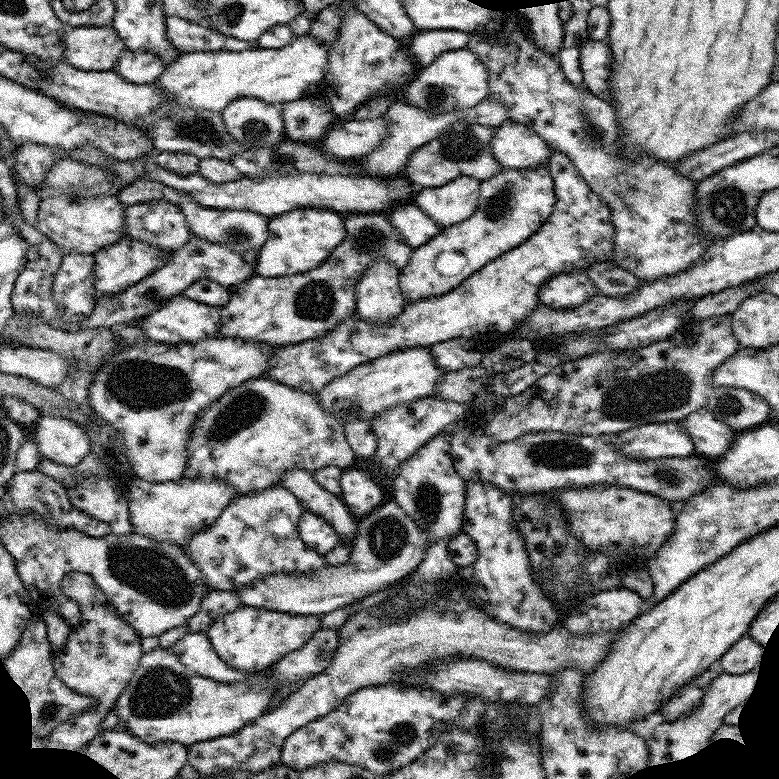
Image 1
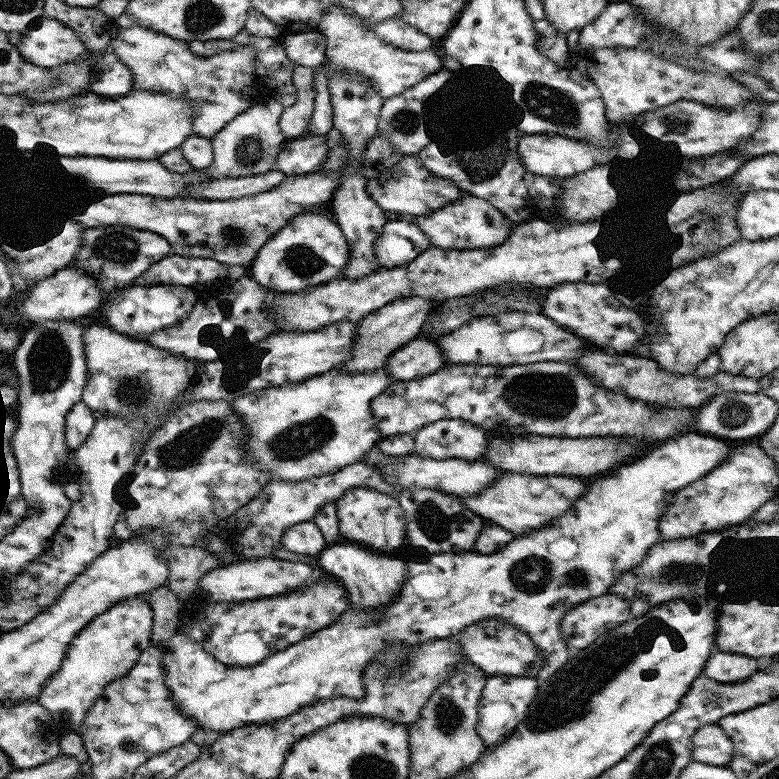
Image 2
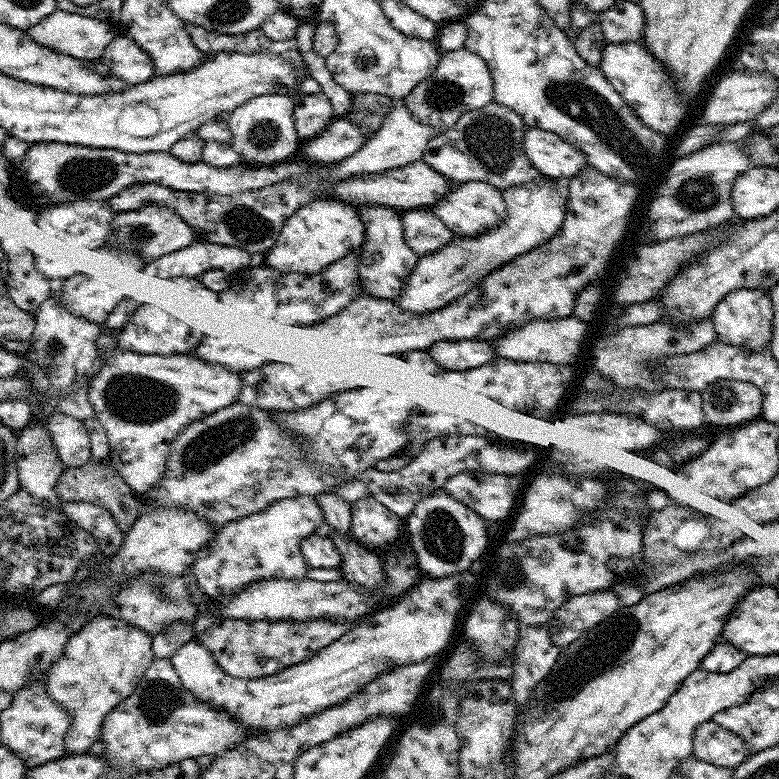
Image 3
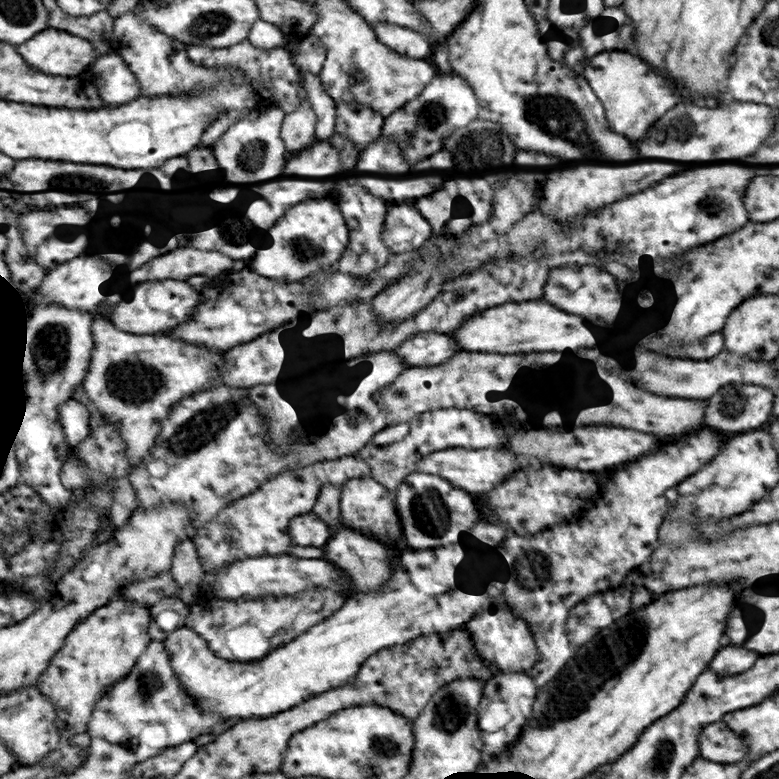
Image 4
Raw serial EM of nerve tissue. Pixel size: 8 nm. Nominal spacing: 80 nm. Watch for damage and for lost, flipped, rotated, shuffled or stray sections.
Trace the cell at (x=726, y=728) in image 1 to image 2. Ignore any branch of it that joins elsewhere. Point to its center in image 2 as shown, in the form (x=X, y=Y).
(x=712, y=746)

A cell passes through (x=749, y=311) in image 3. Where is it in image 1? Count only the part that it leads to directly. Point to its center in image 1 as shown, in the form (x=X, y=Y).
(x=760, y=322)

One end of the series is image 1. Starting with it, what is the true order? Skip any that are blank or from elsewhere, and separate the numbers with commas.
1, 3, 4, 2

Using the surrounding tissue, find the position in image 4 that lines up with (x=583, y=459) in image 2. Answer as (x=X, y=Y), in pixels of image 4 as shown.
(x=583, y=453)

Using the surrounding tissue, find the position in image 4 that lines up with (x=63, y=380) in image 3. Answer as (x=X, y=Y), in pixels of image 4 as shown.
(x=61, y=365)

